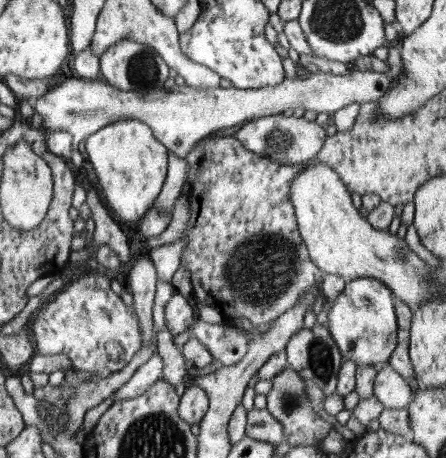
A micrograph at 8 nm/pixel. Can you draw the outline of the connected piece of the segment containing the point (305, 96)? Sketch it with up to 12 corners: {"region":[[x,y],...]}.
{"region":[[317,72],[259,89],[121,91],[65,76],[32,100],[73,146],[139,120],[177,157],[287,109],[377,102],[402,72]]}

